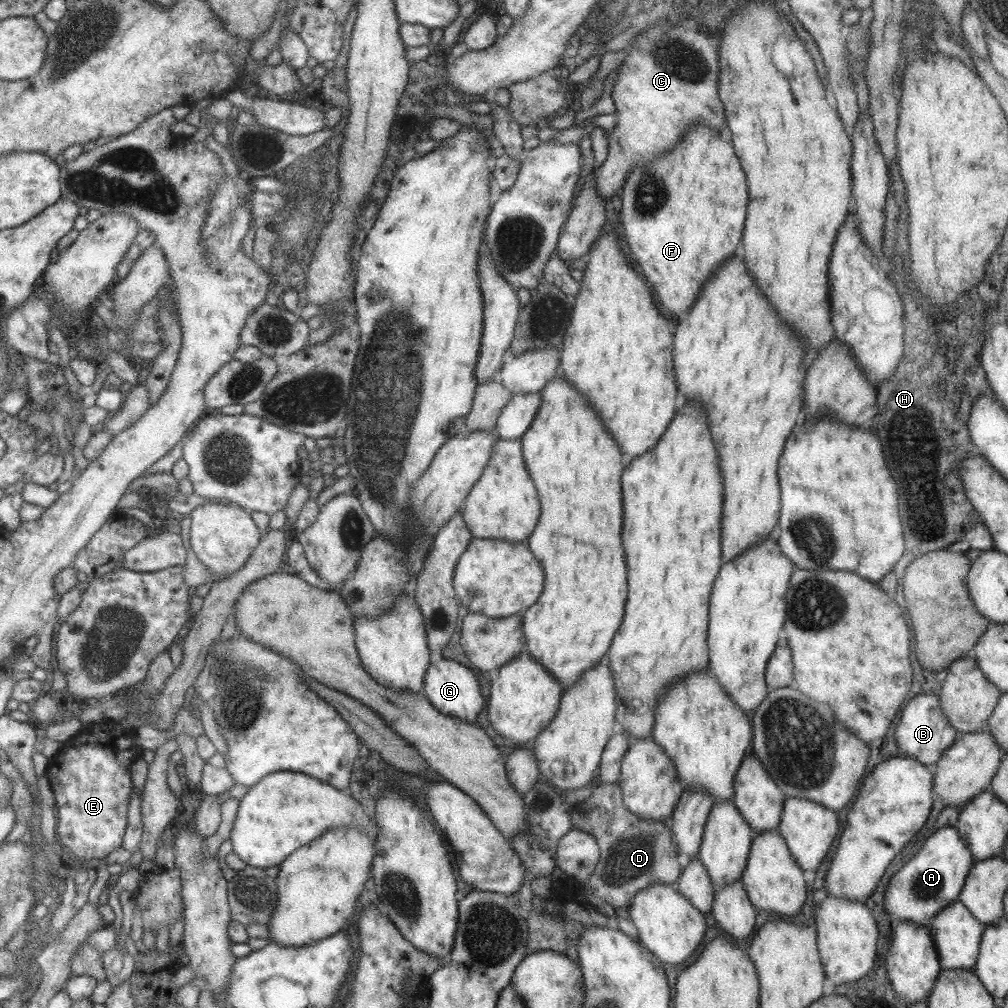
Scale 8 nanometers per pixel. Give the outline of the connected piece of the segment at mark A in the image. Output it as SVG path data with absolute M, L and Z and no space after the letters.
M952 823L951 826L935 830L916 854L887 882L883 892L883 910L889 916L891 930L899 922L927 927L942 908L958 900L959 891L974 861L966 842Z

